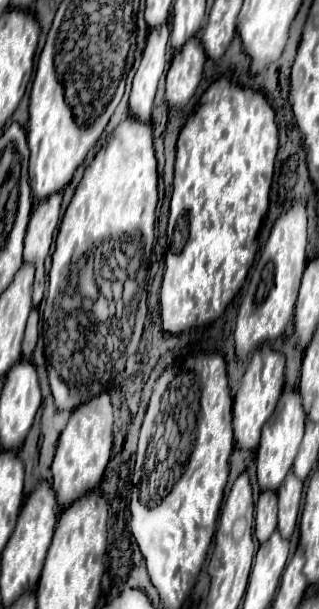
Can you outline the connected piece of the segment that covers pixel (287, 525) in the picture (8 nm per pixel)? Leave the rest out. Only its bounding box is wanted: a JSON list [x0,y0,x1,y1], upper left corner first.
[279,471,303,539]

